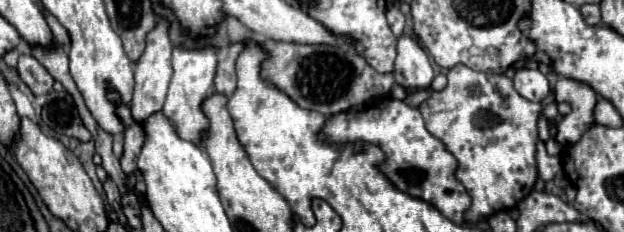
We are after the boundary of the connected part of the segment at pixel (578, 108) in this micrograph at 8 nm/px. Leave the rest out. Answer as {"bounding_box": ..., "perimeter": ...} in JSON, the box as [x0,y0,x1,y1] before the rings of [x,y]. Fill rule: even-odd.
{"bounding_box":[556,77,598,145],"perimeter":[[[560,77],[556,87],[556,101],[568,101],[572,105],[572,113],[568,113],[558,125],[556,125],[556,141],[562,145],[572,145],[580,139],[580,135],[594,125],[592,109],[596,105],[598,95],[584,83],[564,79]]]}

